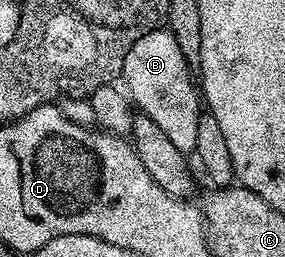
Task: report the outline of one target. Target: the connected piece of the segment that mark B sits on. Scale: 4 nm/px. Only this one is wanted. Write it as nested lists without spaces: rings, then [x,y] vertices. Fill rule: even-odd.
[[[166,27],[154,28],[149,34],[141,34],[133,42],[133,50],[125,54],[125,66],[121,77],[125,92],[134,107],[149,117],[177,146],[177,150],[191,154],[197,146],[197,122],[201,115],[201,92],[191,81],[193,69],[185,62],[185,54],[177,44],[177,38]]]

